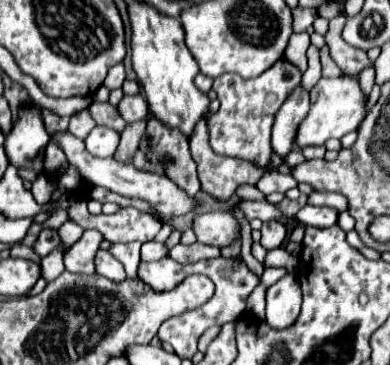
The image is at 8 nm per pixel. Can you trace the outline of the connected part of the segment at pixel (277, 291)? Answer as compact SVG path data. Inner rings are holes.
M283 275L267 289L267 323L275 329L289 327L301 309L301 289L295 275Z

